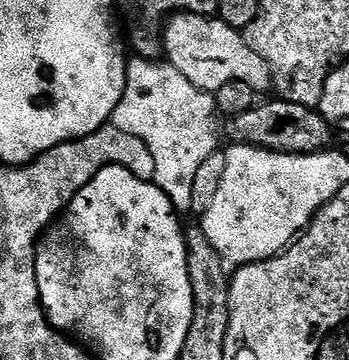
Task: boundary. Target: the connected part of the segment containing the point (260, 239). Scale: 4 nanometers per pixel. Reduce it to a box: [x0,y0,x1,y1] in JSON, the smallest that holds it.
[202,145,310,270]

